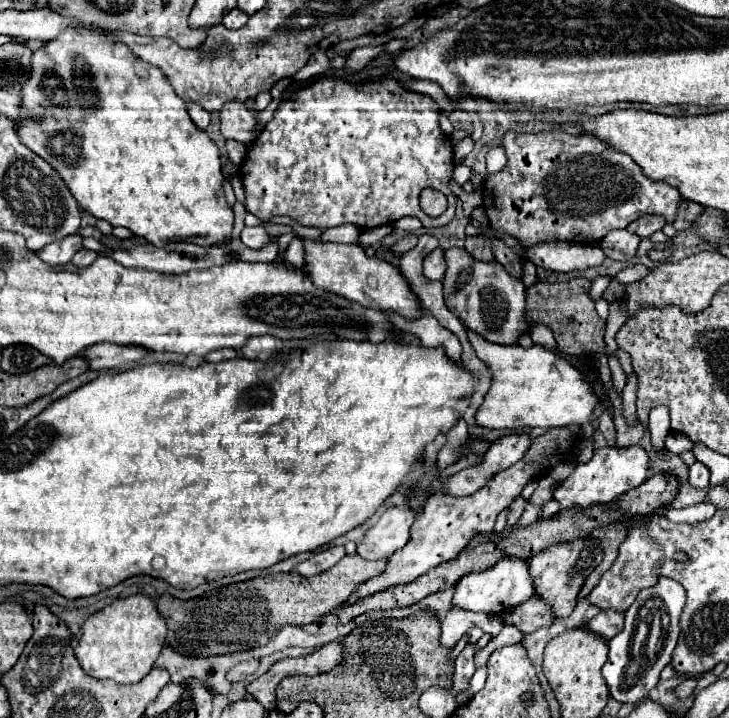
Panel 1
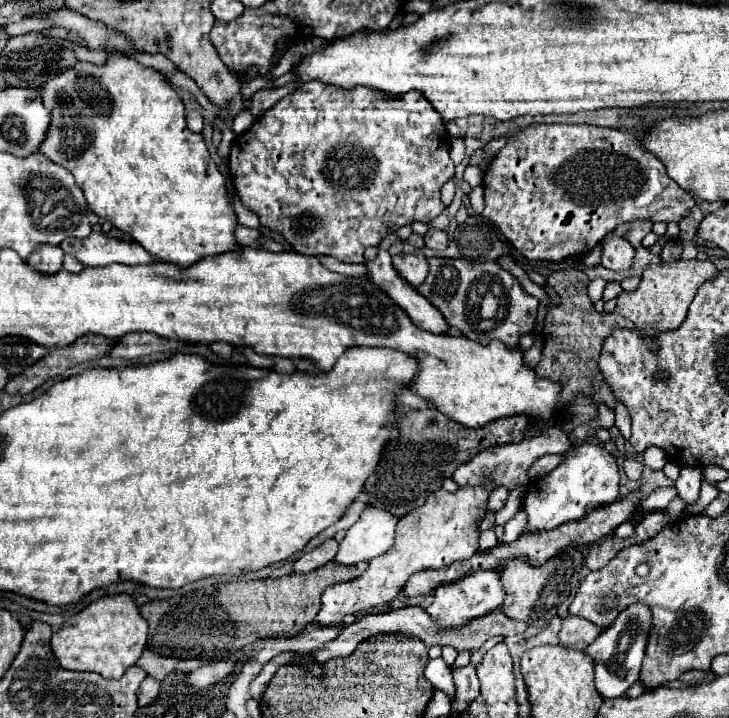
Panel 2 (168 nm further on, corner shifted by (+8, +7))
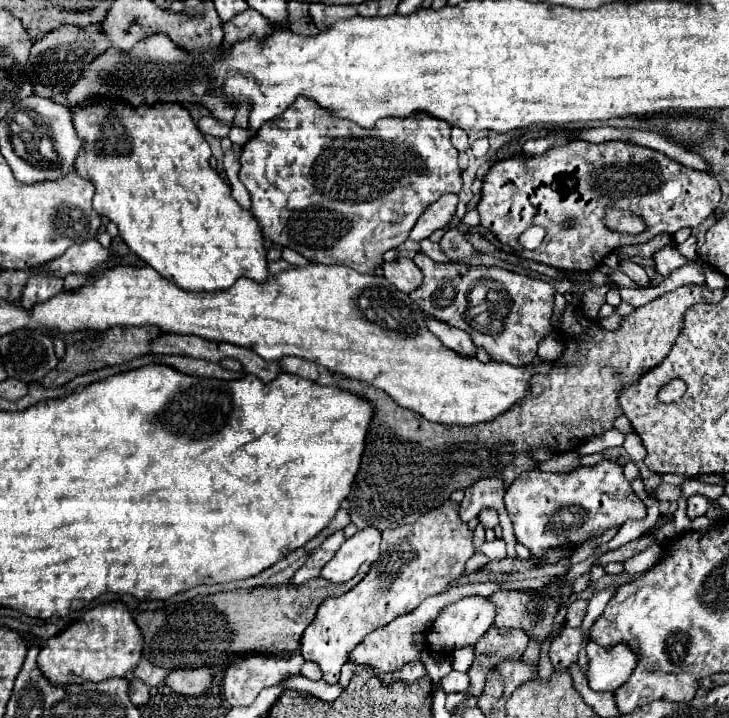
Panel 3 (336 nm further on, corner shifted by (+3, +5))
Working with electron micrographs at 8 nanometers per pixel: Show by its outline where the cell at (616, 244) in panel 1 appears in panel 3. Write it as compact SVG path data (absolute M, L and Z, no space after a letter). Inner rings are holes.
M621 260L619 268L623 268L623 272L637 284L637 288L647 288L649 286L649 276L641 266L633 264L631 260Z

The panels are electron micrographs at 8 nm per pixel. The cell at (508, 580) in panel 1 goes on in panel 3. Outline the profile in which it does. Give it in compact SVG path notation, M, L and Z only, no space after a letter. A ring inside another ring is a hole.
M469 596L469 598L461 598L459 602L447 606L433 622L433 628L427 630L425 634L425 642L427 648L435 654L449 654L457 648L463 646L473 646L491 626L493 626L493 618L495 618L495 608L489 602L489 598L483 596Z

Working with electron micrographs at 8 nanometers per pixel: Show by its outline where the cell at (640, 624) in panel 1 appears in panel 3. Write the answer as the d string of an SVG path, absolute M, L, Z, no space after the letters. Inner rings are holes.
M591 640L587 644L587 656L587 680L589 688L595 692L615 692L621 684L627 682L633 668L637 666L637 656L625 644L601 648Z

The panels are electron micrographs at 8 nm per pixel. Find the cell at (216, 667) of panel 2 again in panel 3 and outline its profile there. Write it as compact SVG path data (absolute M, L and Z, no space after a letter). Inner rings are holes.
M185 668L185 670L173 670L165 678L165 684L177 694L187 694L187 696L199 696L205 692L211 684L211 670L209 668Z

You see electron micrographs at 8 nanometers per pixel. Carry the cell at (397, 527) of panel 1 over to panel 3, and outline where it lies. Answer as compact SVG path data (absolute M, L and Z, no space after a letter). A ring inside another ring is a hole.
M375 528L359 530L353 538L343 542L333 560L323 566L319 576L335 584L351 580L361 564L373 564L379 558L379 542L381 532L377 532Z

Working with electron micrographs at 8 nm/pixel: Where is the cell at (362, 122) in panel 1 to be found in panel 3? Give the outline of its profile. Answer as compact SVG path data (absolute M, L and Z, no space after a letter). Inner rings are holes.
M297 98L281 116L267 120L263 124L261 130L257 130L257 134L243 146L241 150L241 170L239 170L239 180L245 184L245 188L249 190L251 196L251 212L253 216L261 222L263 226L263 234L265 238L273 240L275 244L283 246L283 248L291 248L295 252L299 252L301 256L309 258L311 262L319 262L319 264L343 264L349 266L361 274L375 274L375 268L379 268L383 264L383 254L391 248L401 246L407 238L411 228L415 226L417 218L427 210L427 206L431 206L439 196L453 192L457 194L461 190L461 170L457 166L457 156L459 152L453 148L451 144L451 126L445 124L445 120L437 120L433 116L425 116L425 114L417 114L413 118L401 120L401 118L381 118L373 128L361 128L355 122L349 120L341 120L341 118L333 118L327 114L327 110L319 108L313 100L307 98Z

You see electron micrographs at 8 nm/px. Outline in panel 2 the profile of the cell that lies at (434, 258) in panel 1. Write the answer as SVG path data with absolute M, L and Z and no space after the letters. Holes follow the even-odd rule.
M396 254L392 256L392 264L414 288L428 276L428 258L424 254Z

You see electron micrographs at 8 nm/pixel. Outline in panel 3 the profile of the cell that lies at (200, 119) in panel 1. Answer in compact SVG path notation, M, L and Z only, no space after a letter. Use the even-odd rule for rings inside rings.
M205 116L205 118L201 118L201 120L197 122L197 126L199 126L199 130L201 130L203 134L215 136L215 138L225 138L225 136L229 134L229 130L231 130L231 126L227 128L223 122L219 122L219 120L213 118L213 116Z

